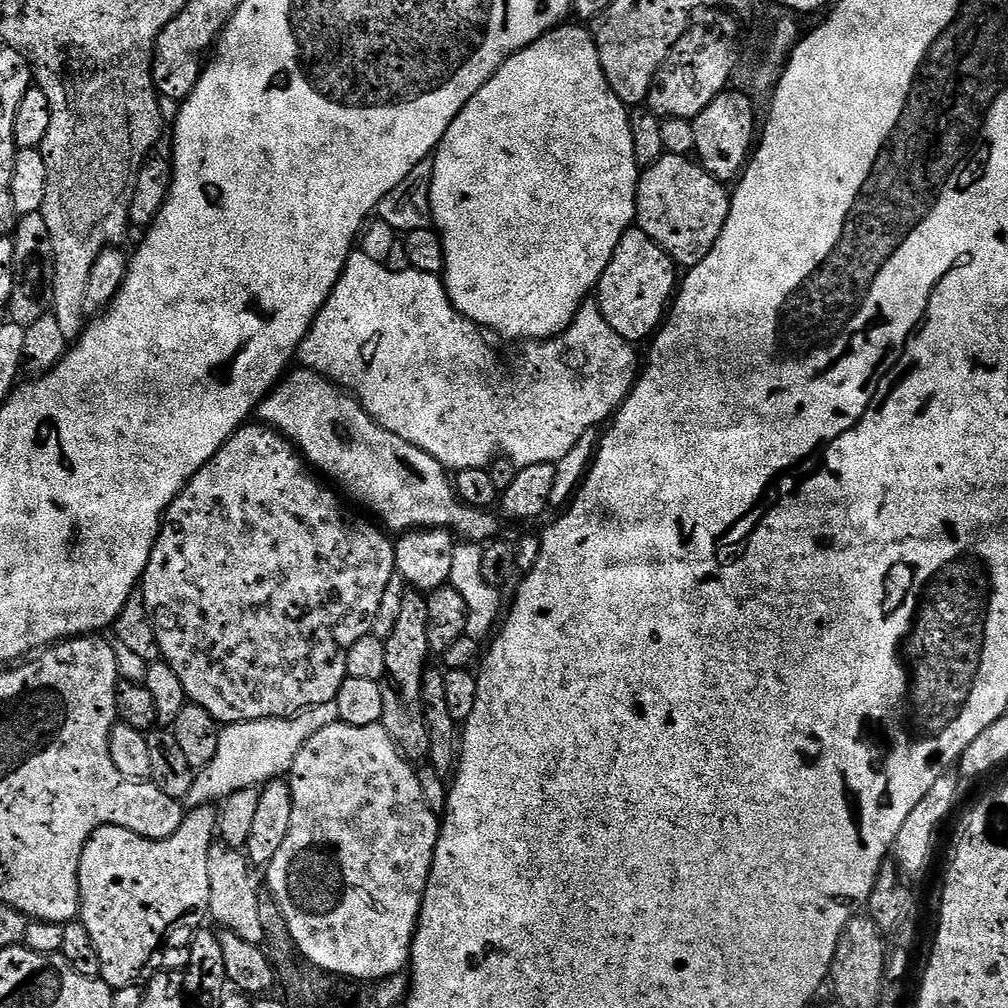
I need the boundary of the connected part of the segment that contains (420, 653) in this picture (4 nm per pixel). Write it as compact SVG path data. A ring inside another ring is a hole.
M405 590L402 594L402 610L387 633L386 646L387 679L380 685L382 690L382 718L386 734L398 746L400 753L410 762L428 760L430 742L426 730L426 714L422 706L422 678L429 667L428 647L428 602L427 597L415 590Z

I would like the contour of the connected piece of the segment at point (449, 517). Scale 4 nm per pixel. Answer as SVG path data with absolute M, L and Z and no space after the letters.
M300 366L297 369L297 372L289 371L268 393L265 400L260 403L258 416L267 427L276 429L287 440L291 440L302 453L305 461L317 473L325 472L329 476L327 477L329 481L337 480L358 503L365 504L369 508L367 511L373 517L381 516L376 518L382 521L385 529L393 533L403 534L417 528L447 528L457 537L468 542L488 542L496 536L494 534L497 513L483 508L470 508L467 504L463 504L456 495L449 473L437 460L430 458L430 454L390 434L390 430L383 428L364 409L363 404L339 384L333 384L331 380L319 376L310 368Z

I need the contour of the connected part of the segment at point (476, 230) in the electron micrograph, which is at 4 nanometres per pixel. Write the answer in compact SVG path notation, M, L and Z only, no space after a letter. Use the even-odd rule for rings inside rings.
M557 26L550 32L545 32L530 46L526 46L520 52L514 53L503 66L486 82L486 86L482 86L482 90L478 90L478 94L474 94L474 98L470 98L470 102L466 102L466 106L458 114L458 118L454 118L454 122L450 122L450 130L446 130L446 134L440 139L440 144L436 148L432 161L432 185L430 186L430 206L432 207L432 224L437 232L439 232L442 242L444 243L444 253L446 254L446 262L444 263L444 271L442 273L443 284L448 292L448 297L457 312L462 313L468 320L474 321L480 325L481 329L487 330L489 333L497 332L504 340L524 340L523 342L539 342L549 340L551 336L557 336L559 332L564 332L574 322L574 318L580 312L580 307L584 305L585 300L593 295L594 289L599 284L602 274L606 270L606 266L610 266L610 258L614 254L614 250L618 246L618 242L622 238L622 234L627 228L633 227L636 218L636 187L640 181L642 168L636 164L634 152L634 136L631 133L631 118L629 109L618 98L618 94L614 94L614 90L610 90L610 82L606 82L606 74L602 70L602 58L600 51L596 45L596 37L592 35L587 27L584 28L568 28L569 26Z

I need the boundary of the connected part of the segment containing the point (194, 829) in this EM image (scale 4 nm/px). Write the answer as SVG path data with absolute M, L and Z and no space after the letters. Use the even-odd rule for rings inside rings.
M196 806L185 815L182 826L170 838L151 840L134 834L122 826L102 826L88 840L82 850L82 862L78 870L80 883L80 914L78 919L90 930L94 938L94 950L98 950L99 979L112 989L140 984L153 975L160 956L160 947L175 932L187 928L196 930L208 916L210 906L210 850L217 839L217 809L212 806Z

